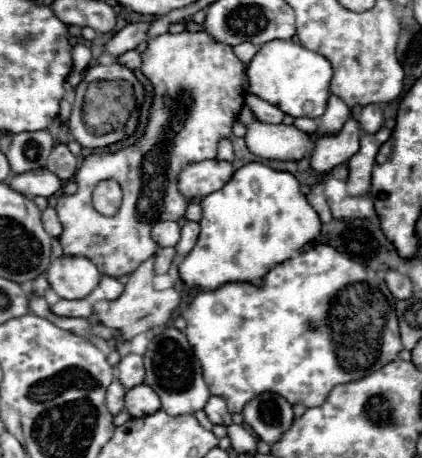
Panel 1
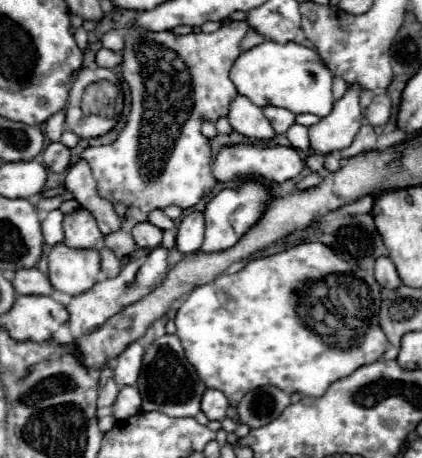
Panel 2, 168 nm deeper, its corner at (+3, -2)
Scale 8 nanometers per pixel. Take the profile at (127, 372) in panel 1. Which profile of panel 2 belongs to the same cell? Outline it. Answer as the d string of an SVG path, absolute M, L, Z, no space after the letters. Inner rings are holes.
M139 342L129 344L119 356L117 356L117 366L115 366L115 380L119 386L133 386L139 376L141 360L143 360L145 348Z

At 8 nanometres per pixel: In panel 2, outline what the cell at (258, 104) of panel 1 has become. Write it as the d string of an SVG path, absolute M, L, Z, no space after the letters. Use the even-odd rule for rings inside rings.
M265 106L263 108L267 120L271 122L271 126L275 128L277 134L285 134L289 130L289 126L295 124L295 114L289 112L287 108L277 108L277 106Z

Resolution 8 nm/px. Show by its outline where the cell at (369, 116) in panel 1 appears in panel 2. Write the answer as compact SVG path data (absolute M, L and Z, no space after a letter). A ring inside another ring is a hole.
M377 94L371 106L365 110L365 120L371 126L383 126L391 116L391 98L387 94Z

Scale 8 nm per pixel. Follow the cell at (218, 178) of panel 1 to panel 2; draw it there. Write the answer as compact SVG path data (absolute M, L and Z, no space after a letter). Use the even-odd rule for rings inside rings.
M237 144L237 146L223 146L213 162L213 176L219 182L229 182L235 178L255 178L263 182L285 182L289 178L295 178L303 170L305 162L301 162L301 156L295 148L287 146L269 146L269 144Z

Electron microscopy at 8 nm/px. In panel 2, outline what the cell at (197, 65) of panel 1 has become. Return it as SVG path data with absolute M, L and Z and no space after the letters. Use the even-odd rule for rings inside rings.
M231 22L229 26L221 26L217 32L211 34L187 34L177 36L171 30L165 32L147 32L141 26L129 26L125 30L125 48L121 52L121 68L123 68L123 80L129 84L131 90L131 112L125 122L125 128L121 130L119 138L109 146L99 148L87 148L83 152L83 160L87 160L93 168L93 176L97 180L99 194L115 204L115 210L121 218L121 230L113 234L101 234L97 228L95 218L85 210L79 208L77 212L65 216L65 244L71 248L95 248L101 250L103 246L111 248L117 258L127 256L129 252L137 250L131 236L131 228L139 222L147 220L147 214L155 208L165 206L179 206L179 208L193 208L203 196L207 196L217 180L211 174L211 148L209 140L201 134L203 120L217 122L217 118L227 116L229 102L237 96L235 84L229 80L229 70L233 62L239 58L241 40L247 32L245 22Z

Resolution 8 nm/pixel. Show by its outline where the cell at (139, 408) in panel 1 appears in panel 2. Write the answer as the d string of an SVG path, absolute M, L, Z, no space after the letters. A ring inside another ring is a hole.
M125 386L117 394L117 400L113 402L113 416L117 420L127 420L129 416L135 416L141 412L141 394L135 386Z

